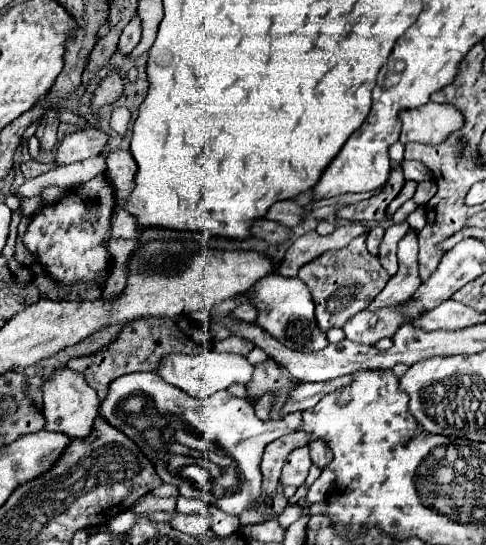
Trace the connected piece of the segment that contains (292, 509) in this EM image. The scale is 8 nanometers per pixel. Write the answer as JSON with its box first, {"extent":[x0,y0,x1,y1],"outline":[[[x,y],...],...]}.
{"extent":[277,504,303,528],"outline":[[[287,504],[287,508],[277,516],[277,522],[283,528],[287,528],[289,524],[297,522],[301,516],[303,516],[303,506],[299,506],[299,504]]]}

